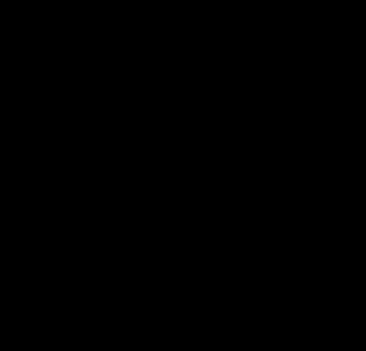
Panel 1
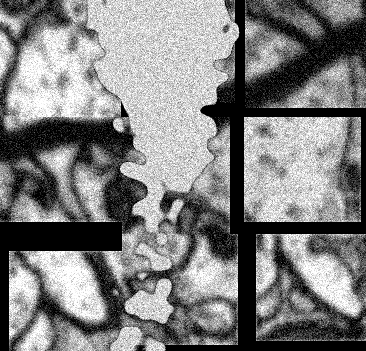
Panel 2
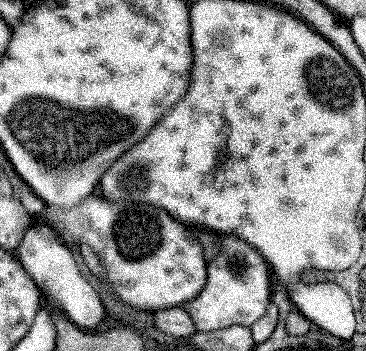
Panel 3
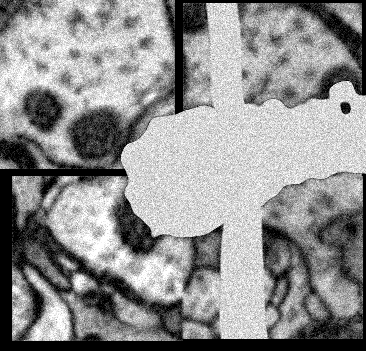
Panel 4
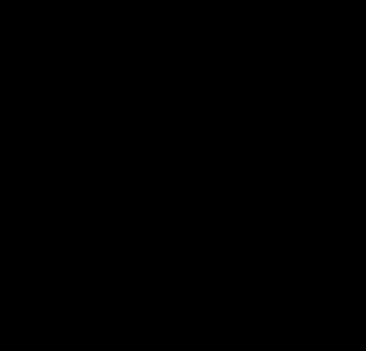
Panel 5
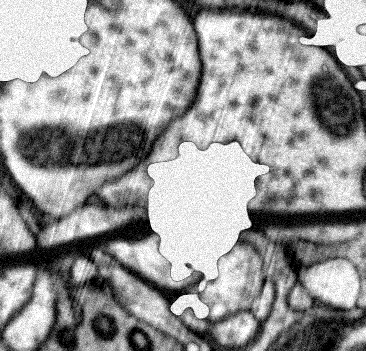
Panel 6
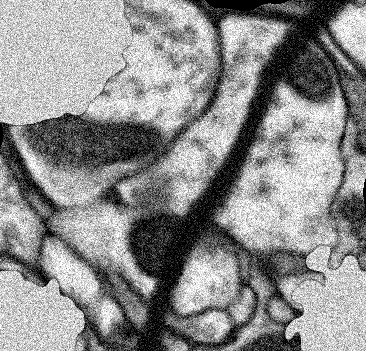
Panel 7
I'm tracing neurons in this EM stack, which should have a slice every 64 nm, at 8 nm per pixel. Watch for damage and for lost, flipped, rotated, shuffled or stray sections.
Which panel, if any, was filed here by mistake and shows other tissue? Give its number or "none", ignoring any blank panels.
none

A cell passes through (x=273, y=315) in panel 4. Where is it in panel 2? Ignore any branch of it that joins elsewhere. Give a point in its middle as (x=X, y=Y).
(x=216, y=317)

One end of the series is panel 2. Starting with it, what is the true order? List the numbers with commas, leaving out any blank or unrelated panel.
2, 3, 7, 6, 4

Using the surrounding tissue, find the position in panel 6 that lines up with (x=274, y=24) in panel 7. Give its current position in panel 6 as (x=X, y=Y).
(x=248, y=21)

